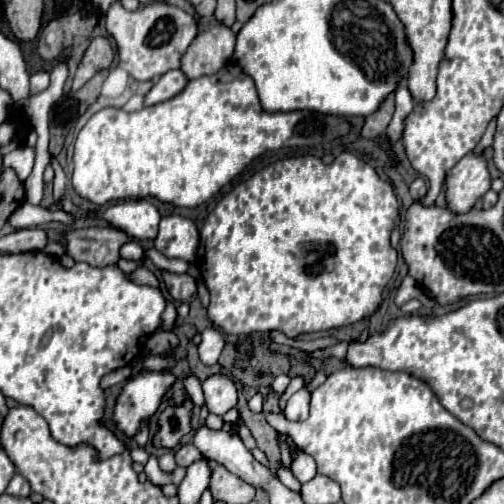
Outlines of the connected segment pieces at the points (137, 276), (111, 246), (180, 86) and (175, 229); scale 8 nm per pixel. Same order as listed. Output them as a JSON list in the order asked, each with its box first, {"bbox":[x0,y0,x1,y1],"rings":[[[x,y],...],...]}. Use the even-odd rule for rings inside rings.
[{"bbox":[128,266,160,288],"rings":[[[143,266],[137,268],[134,272],[130,272],[128,276],[130,276],[130,280],[134,280],[134,282],[138,282],[138,284],[146,284],[146,286],[160,288],[156,276]]]},{"bbox":[64,228,132,266],"rings":[[[74,228],[64,232],[66,254],[90,266],[118,264],[118,252],[132,238],[116,228]]]},{"bbox":[146,70,188,106],"rings":[[[170,70],[170,72],[166,72],[164,76],[158,78],[158,82],[146,94],[146,106],[160,104],[160,102],[166,102],[166,100],[174,98],[176,94],[180,94],[184,90],[186,84],[188,84],[188,78],[184,76],[182,70]]]},{"bbox":[154,216,198,262],"rings":[[[166,216],[160,220],[154,248],[168,258],[182,258],[192,262],[198,248],[198,230],[192,220],[182,216]]]}]

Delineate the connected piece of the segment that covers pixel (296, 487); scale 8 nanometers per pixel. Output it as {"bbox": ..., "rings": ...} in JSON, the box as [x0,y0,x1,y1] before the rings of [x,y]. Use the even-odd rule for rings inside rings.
{"bbox":[277,463,300,492],"rings":[[[282,463],[280,465],[280,468],[278,468],[277,470],[277,476],[286,487],[293,491],[300,492],[300,482],[295,479],[292,472],[285,468]]]}

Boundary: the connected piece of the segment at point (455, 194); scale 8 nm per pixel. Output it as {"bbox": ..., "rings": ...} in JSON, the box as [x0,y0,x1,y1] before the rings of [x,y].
{"bbox":[444,154,490,214],"rings":[[[466,154],[446,172],[444,186],[446,206],[454,214],[466,214],[490,190],[490,172],[484,154]]]}

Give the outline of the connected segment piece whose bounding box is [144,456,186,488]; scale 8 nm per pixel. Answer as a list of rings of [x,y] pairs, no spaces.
[[[150,456],[150,460],[148,460],[148,464],[144,466],[144,472],[146,472],[146,476],[148,476],[148,482],[152,482],[154,486],[166,486],[166,484],[174,484],[174,486],[178,486],[180,482],[182,482],[182,478],[184,478],[184,474],[186,474],[186,468],[176,468],[174,472],[164,472],[160,466],[158,466],[158,460],[156,460],[156,456]]]

